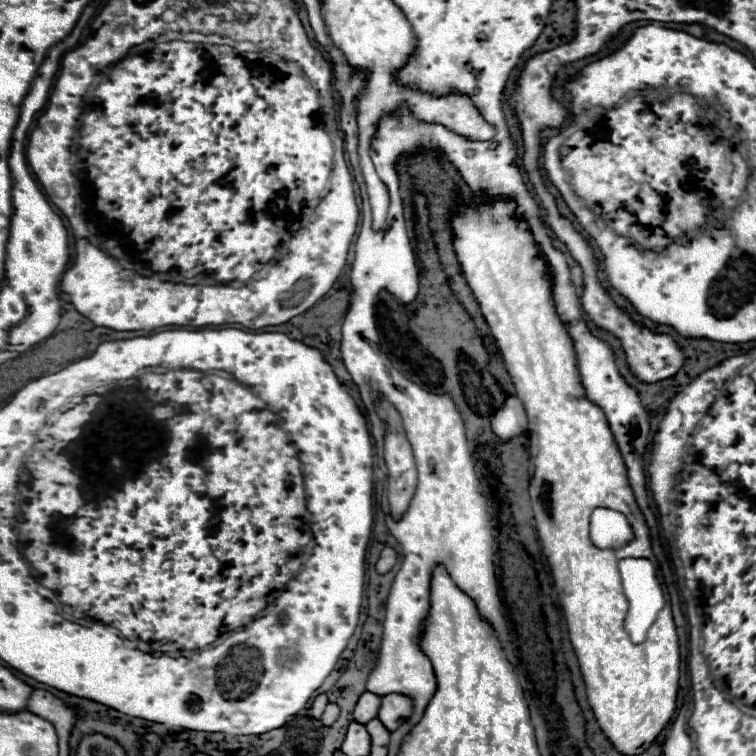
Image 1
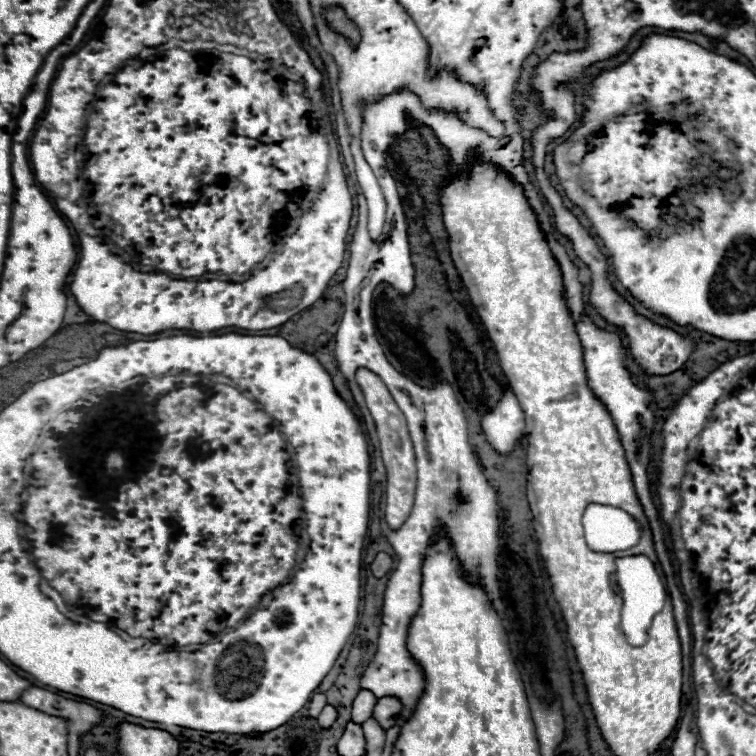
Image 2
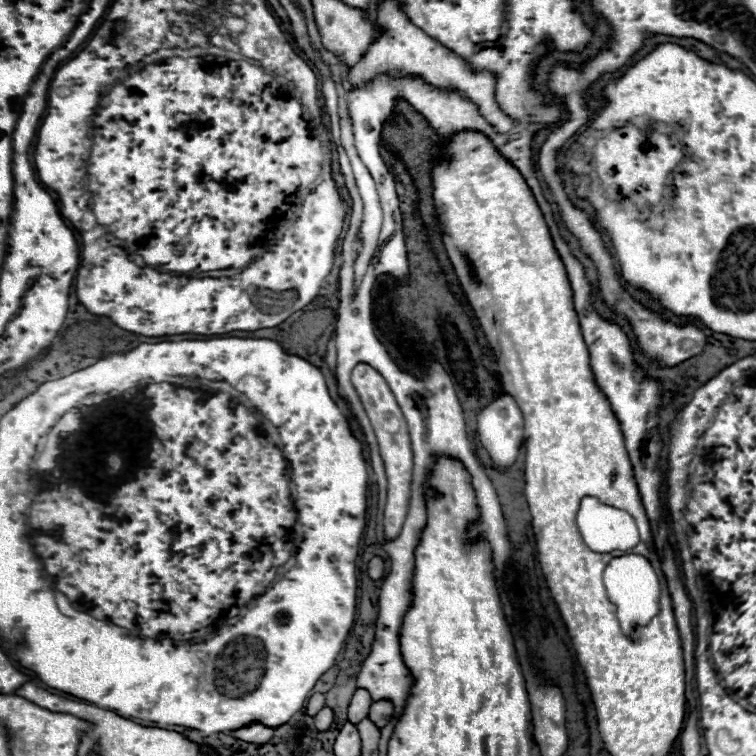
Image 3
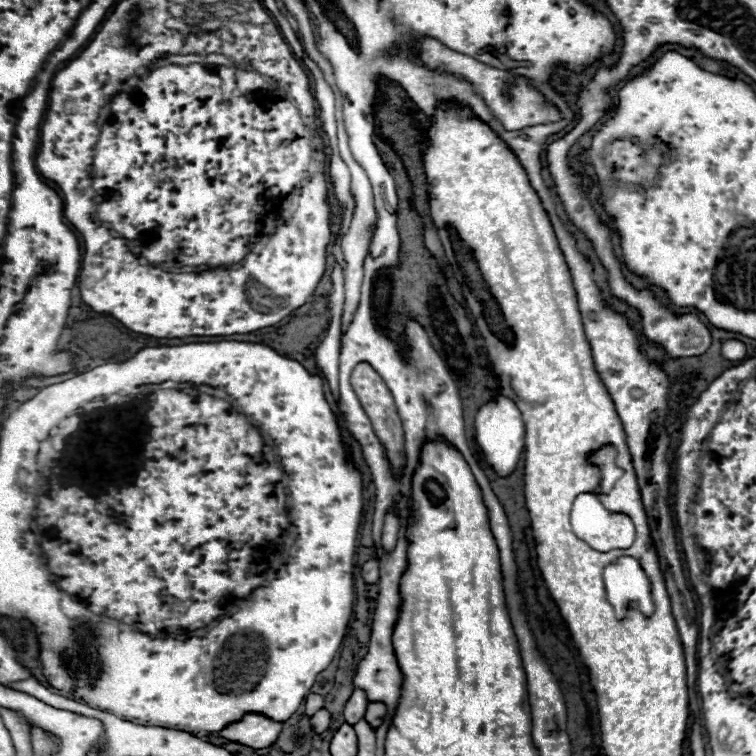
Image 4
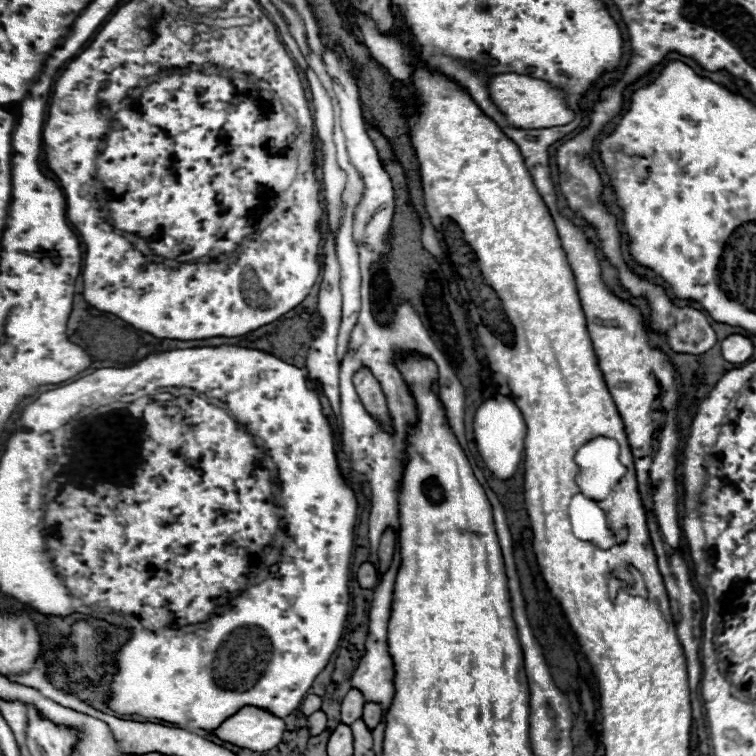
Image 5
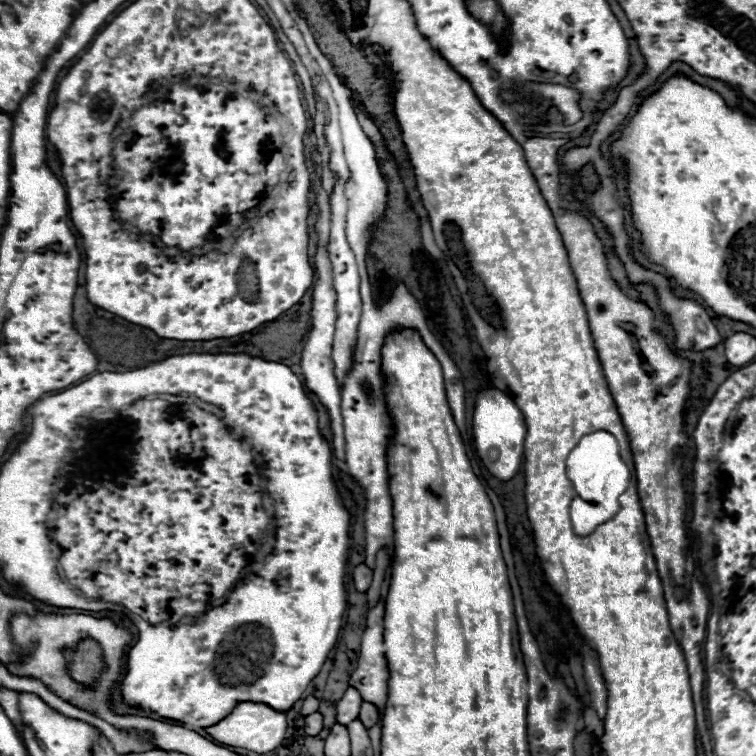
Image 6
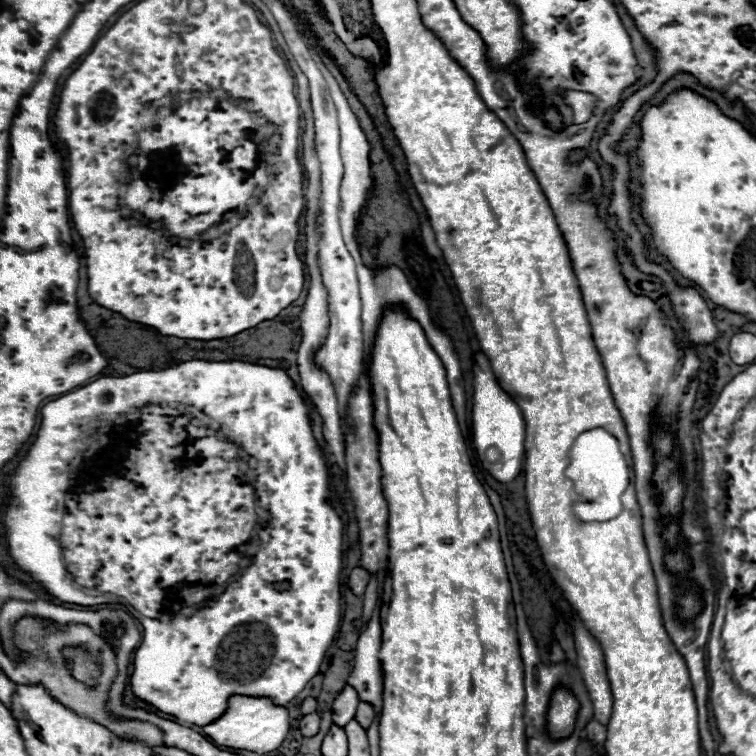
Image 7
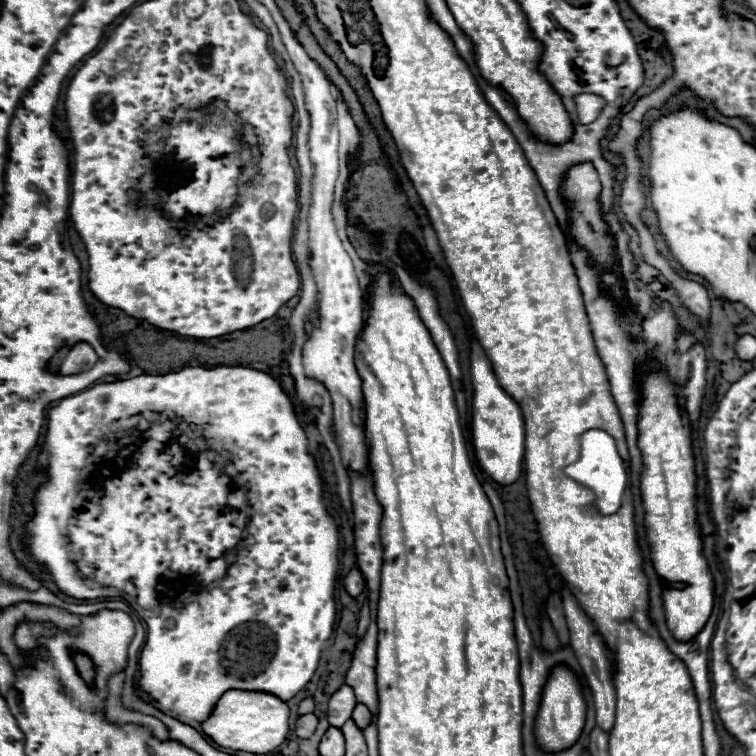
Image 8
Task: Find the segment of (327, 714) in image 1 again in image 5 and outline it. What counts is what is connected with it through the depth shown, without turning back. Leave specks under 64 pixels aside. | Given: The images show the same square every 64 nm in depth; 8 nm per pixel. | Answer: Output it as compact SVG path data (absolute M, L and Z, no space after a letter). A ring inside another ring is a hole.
M322 710L314 712L312 716L308 716L308 728L310 728L310 734L312 736L324 732L326 730L326 724L328 724L328 716Z

